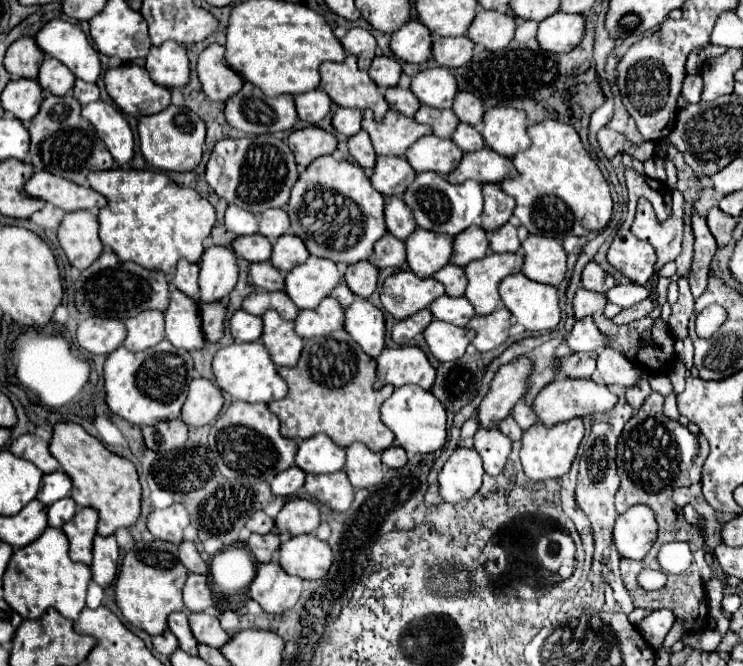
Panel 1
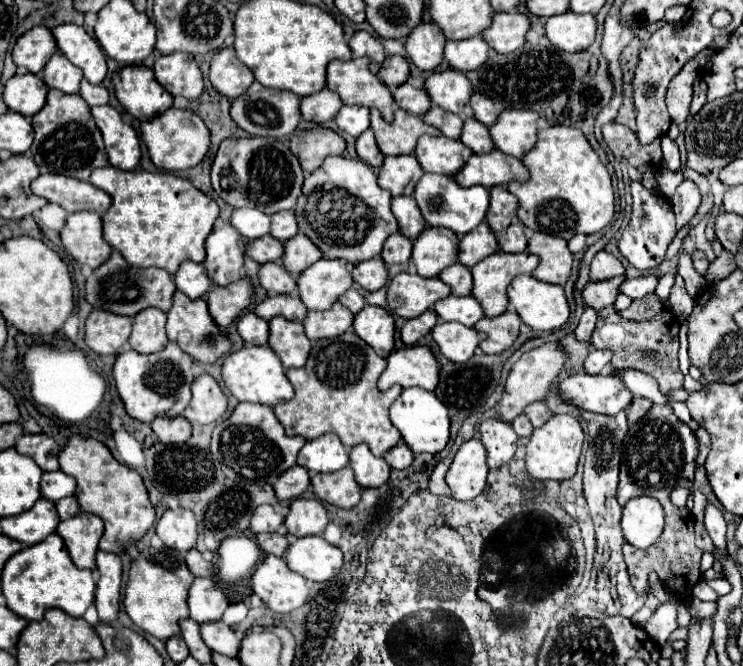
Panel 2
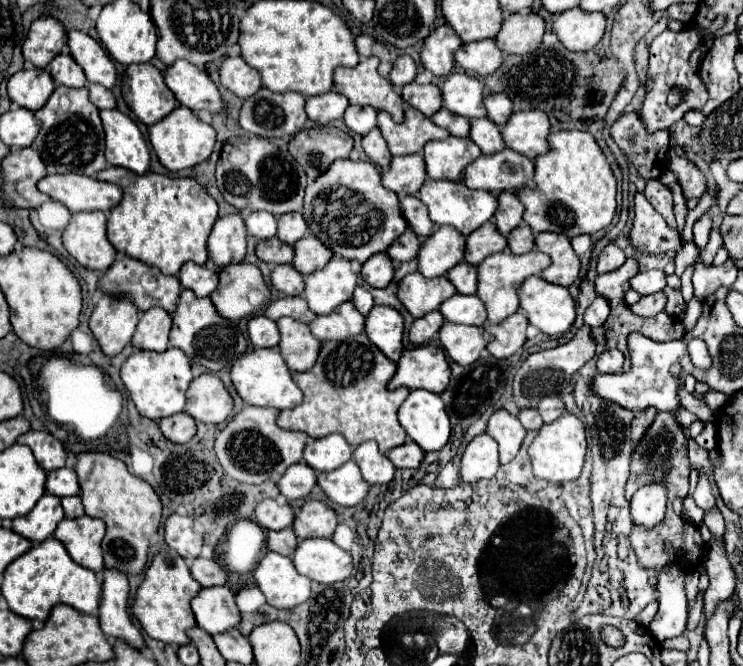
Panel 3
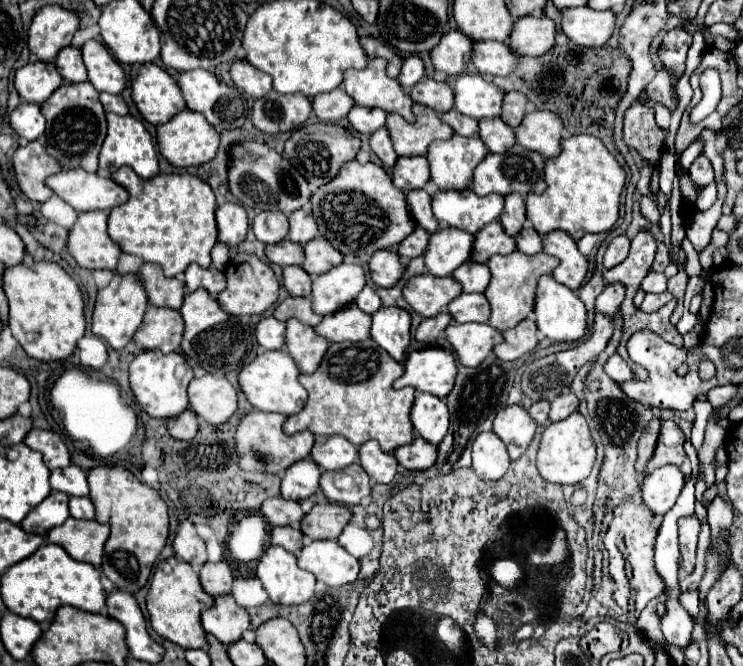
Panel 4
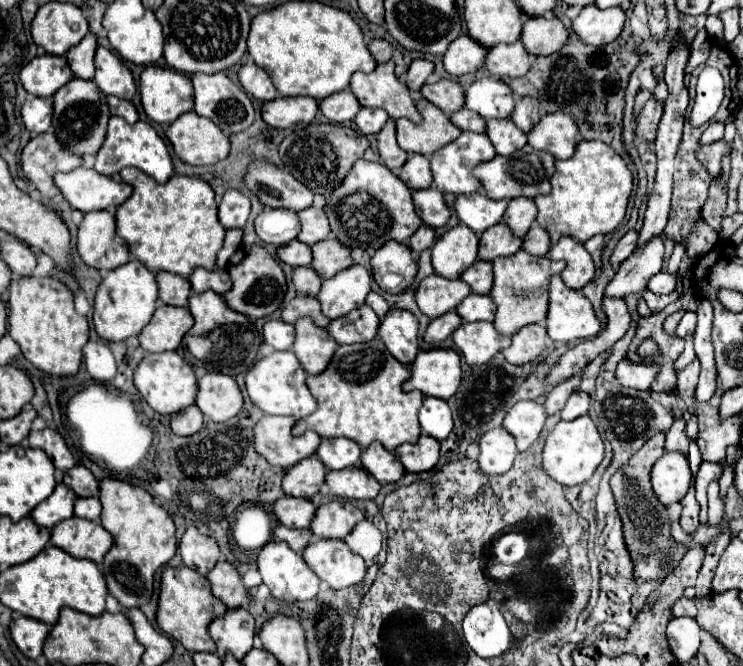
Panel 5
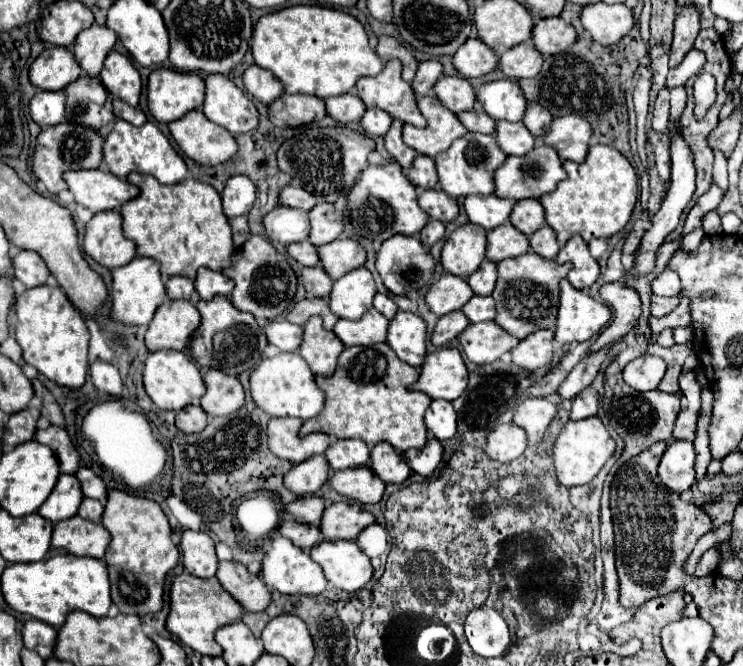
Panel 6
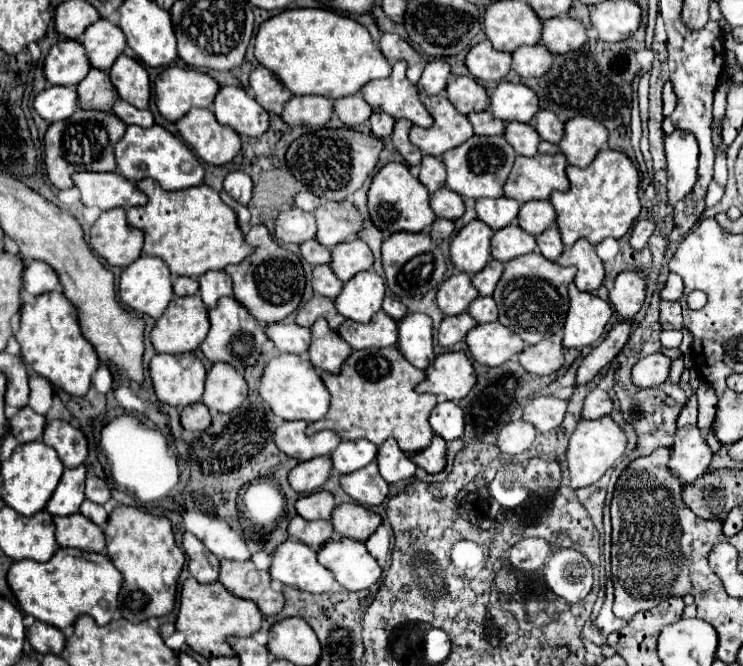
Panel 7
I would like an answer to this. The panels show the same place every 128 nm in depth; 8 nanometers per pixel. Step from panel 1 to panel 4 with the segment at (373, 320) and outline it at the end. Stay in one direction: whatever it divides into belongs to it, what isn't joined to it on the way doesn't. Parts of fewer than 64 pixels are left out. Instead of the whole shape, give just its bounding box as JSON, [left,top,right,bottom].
[372,306,410,362]

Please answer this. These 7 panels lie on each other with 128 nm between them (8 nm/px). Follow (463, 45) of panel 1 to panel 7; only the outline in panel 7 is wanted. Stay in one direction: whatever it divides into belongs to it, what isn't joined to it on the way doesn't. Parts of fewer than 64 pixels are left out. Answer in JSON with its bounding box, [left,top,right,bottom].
[512,44,554,78]

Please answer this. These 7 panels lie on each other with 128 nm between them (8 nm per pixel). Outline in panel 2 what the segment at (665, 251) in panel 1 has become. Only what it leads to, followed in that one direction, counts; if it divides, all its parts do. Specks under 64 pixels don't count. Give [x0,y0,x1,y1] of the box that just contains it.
[670,180,700,228]

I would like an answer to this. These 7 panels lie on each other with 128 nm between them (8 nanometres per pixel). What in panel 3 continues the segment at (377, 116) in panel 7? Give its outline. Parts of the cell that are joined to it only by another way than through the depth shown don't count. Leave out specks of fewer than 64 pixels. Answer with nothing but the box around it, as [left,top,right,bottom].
[344,106,378,134]

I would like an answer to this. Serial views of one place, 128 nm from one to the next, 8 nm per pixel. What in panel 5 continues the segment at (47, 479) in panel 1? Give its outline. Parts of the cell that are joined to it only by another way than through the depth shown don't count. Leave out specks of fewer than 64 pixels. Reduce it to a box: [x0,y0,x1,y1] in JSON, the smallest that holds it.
[64,466,100,498]

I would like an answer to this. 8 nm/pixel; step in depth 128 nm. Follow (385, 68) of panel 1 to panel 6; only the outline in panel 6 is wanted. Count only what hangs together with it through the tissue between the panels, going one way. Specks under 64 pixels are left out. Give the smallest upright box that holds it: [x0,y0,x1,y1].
[412,60,442,96]

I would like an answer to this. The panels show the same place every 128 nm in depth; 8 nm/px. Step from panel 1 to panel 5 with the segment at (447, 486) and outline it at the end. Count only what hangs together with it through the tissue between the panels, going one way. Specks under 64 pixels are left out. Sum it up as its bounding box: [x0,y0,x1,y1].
[480,428,518,474]

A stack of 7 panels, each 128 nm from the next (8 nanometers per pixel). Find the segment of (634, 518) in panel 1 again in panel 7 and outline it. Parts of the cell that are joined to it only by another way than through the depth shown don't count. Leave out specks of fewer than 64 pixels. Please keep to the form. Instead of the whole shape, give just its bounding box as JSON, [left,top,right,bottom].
[668,424,712,484]

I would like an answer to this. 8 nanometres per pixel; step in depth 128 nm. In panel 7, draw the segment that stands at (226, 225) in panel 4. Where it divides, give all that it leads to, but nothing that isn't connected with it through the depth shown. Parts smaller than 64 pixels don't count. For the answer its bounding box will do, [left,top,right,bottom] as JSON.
[224,172,252,204]

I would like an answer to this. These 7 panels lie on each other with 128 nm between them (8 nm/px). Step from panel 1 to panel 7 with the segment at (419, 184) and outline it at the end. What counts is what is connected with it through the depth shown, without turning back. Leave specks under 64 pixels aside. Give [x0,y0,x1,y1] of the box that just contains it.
[476,196,520,230]

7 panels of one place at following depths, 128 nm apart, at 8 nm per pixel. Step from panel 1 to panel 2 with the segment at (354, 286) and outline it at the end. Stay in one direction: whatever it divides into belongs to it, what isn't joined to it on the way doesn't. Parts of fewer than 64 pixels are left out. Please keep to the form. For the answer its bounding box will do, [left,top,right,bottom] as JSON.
[352,258,388,292]

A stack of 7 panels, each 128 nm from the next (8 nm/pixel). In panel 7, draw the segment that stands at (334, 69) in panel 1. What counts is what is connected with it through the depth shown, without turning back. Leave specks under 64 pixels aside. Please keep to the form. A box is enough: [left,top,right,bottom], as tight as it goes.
[360,62,432,128]

